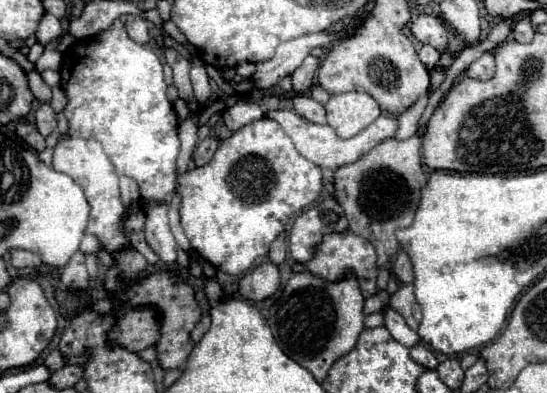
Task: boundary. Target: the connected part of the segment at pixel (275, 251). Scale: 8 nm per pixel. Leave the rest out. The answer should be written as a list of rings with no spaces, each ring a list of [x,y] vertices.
[[[282,233],[282,235],[272,243],[272,247],[270,247],[268,257],[270,257],[270,261],[272,261],[274,265],[282,265],[282,263],[284,263],[284,257],[286,257],[286,243],[284,243],[284,239],[286,239],[286,235]]]

